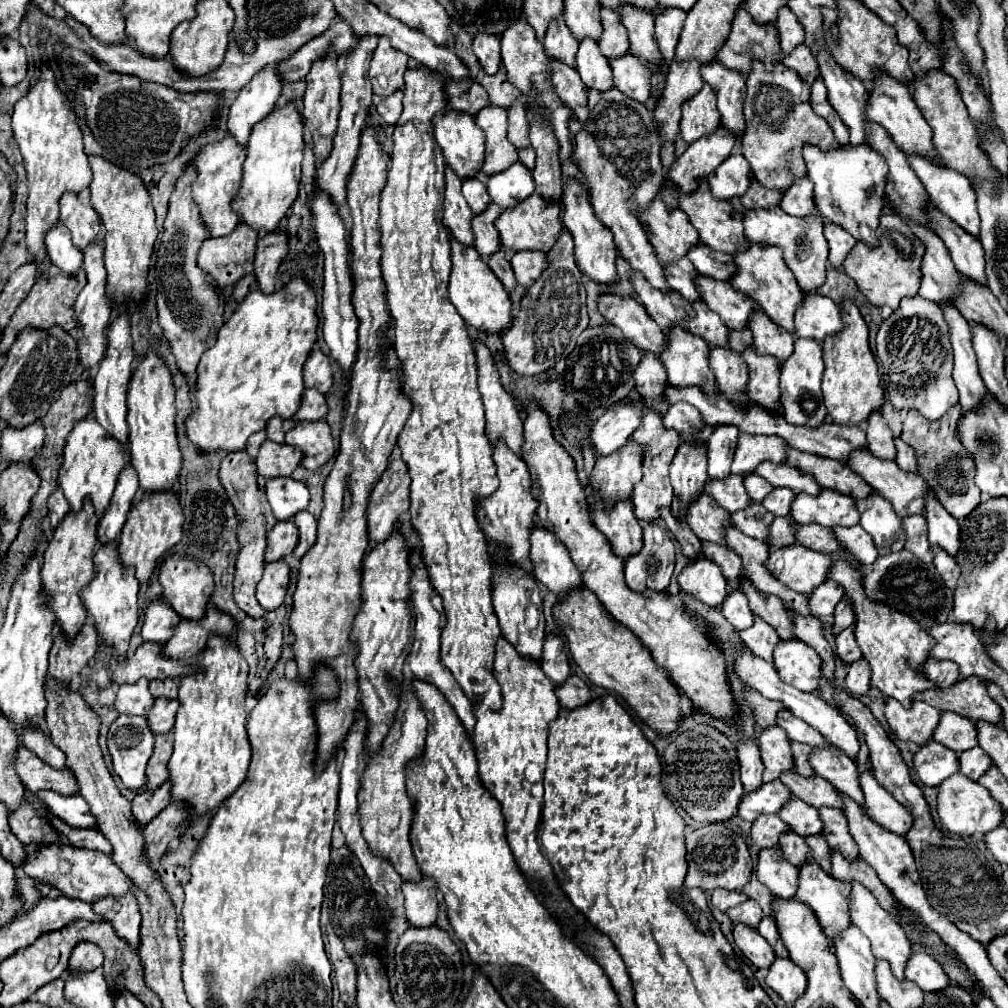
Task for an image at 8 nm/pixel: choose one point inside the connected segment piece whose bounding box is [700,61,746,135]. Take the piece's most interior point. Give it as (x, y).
(729, 86)

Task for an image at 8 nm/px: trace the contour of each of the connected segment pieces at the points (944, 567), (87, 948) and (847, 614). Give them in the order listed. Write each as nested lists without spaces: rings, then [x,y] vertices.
[[[936,545],[932,547],[932,553],[934,553],[934,561],[932,563],[934,563],[938,575],[944,579],[946,587],[954,589],[956,587],[956,579],[960,577],[960,569],[958,569],[954,557],[948,555],[942,547],[936,547]]]
[[[82,941],[74,947],[70,961],[68,961],[68,971],[94,971],[96,967],[100,967],[104,961],[102,951],[88,941]]]
[[[842,599],[838,605],[836,605],[836,611],[834,611],[834,623],[832,623],[832,635],[838,635],[840,631],[844,631],[846,627],[850,627],[854,623],[852,619],[852,609],[848,607],[846,599]]]

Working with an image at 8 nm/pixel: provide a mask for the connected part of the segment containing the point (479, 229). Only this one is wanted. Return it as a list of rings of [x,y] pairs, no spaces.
[[[488,203],[488,207],[472,217],[472,233],[474,233],[474,247],[476,251],[480,251],[482,259],[486,261],[488,255],[492,255],[492,251],[500,249],[498,243],[498,235],[496,235],[496,227],[494,227],[494,219],[502,209],[496,207],[496,203]]]

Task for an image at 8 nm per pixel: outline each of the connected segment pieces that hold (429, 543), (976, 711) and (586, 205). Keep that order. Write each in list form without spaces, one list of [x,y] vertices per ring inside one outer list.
[[[410,65],[406,75],[406,85],[404,85],[404,109],[402,115],[394,127],[394,147],[392,147],[392,155],[390,155],[390,167],[386,171],[386,183],[384,189],[380,193],[380,231],[382,231],[382,243],[384,243],[384,253],[382,253],[382,277],[386,281],[386,303],[394,321],[394,347],[396,353],[400,357],[400,369],[402,369],[402,389],[404,393],[410,397],[412,401],[412,411],[408,415],[408,421],[404,425],[404,429],[398,435],[398,447],[402,451],[402,459],[408,465],[410,477],[412,477],[412,487],[410,487],[410,515],[412,515],[412,523],[420,535],[420,543],[422,543],[422,551],[424,551],[424,561],[428,563],[428,573],[430,579],[436,587],[436,591],[442,595],[444,599],[444,611],[446,611],[446,619],[448,623],[444,625],[442,631],[442,661],[444,665],[452,671],[452,675],[456,677],[458,685],[462,687],[462,691],[468,695],[470,701],[474,701],[474,697],[482,697],[482,701],[490,707],[490,709],[502,708],[502,696],[500,687],[492,673],[492,663],[494,663],[494,647],[496,647],[498,637],[500,637],[500,625],[496,623],[496,613],[492,611],[492,601],[490,601],[490,555],[488,555],[488,545],[486,545],[486,535],[482,533],[482,529],[476,523],[474,517],[474,497],[484,497],[490,495],[490,491],[494,491],[498,487],[498,479],[496,479],[496,465],[492,461],[492,445],[486,437],[484,431],[484,407],[482,407],[482,399],[480,399],[480,391],[478,391],[478,375],[476,375],[476,355],[474,355],[474,347],[472,347],[472,339],[468,335],[468,327],[464,323],[464,319],[456,313],[456,307],[450,303],[448,299],[448,277],[450,277],[450,243],[448,243],[448,229],[442,225],[442,195],[444,195],[444,155],[440,151],[440,147],[434,143],[434,135],[432,135],[432,117],[436,113],[442,113],[446,109],[444,103],[444,77],[436,75],[434,71],[428,71],[428,67],[424,65]]]
[[[976,675],[958,679],[958,683],[948,689],[926,689],[922,693],[916,693],[916,697],[936,707],[938,711],[954,711],[972,721],[1000,721],[1000,707],[988,697],[986,683]]]
[[[570,177],[566,181],[566,189],[564,189],[564,195],[562,195],[560,201],[562,201],[562,207],[564,207],[562,223],[564,223],[564,227],[574,237],[576,265],[590,279],[600,281],[600,283],[612,283],[616,279],[614,261],[618,257],[618,251],[616,251],[616,245],[614,245],[614,239],[612,239],[612,231],[608,231],[608,227],[604,227],[596,219],[596,215],[592,211],[592,205],[590,205],[590,199],[588,199],[588,191],[582,187],[580,181],[576,181],[574,177]]]

